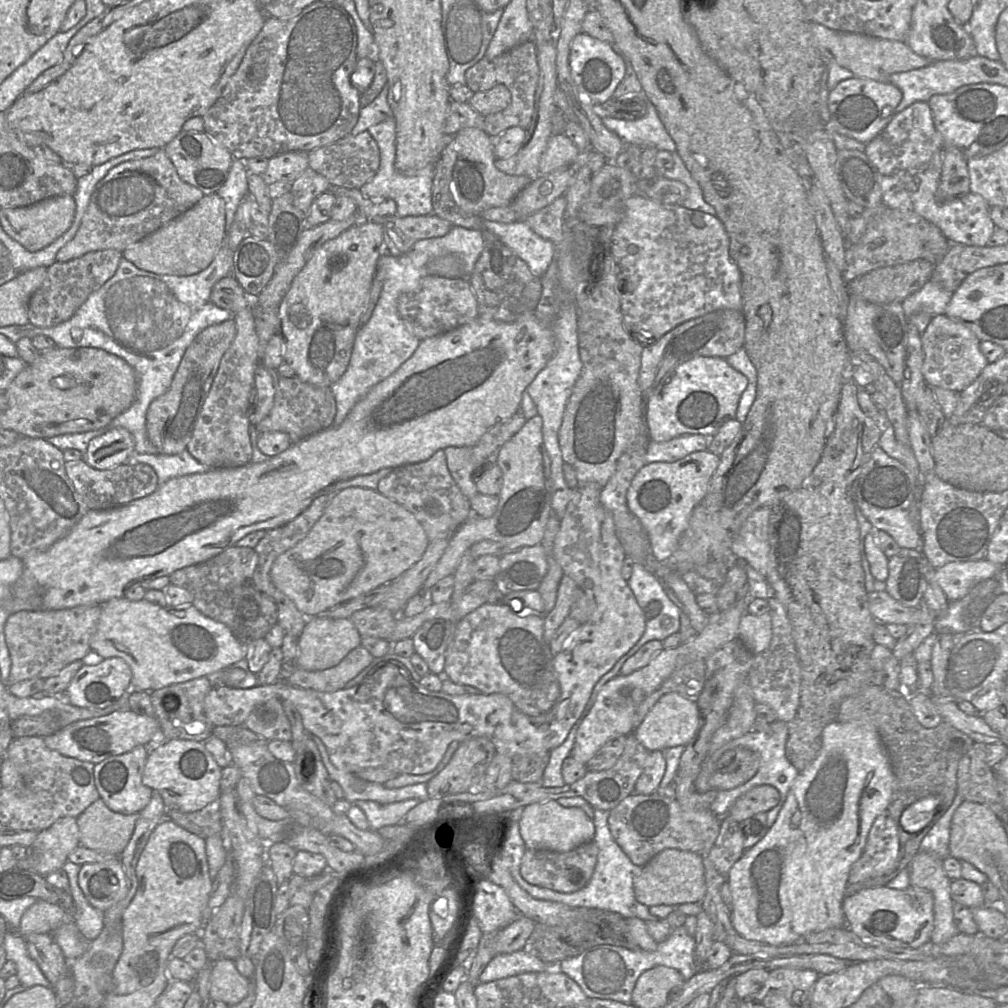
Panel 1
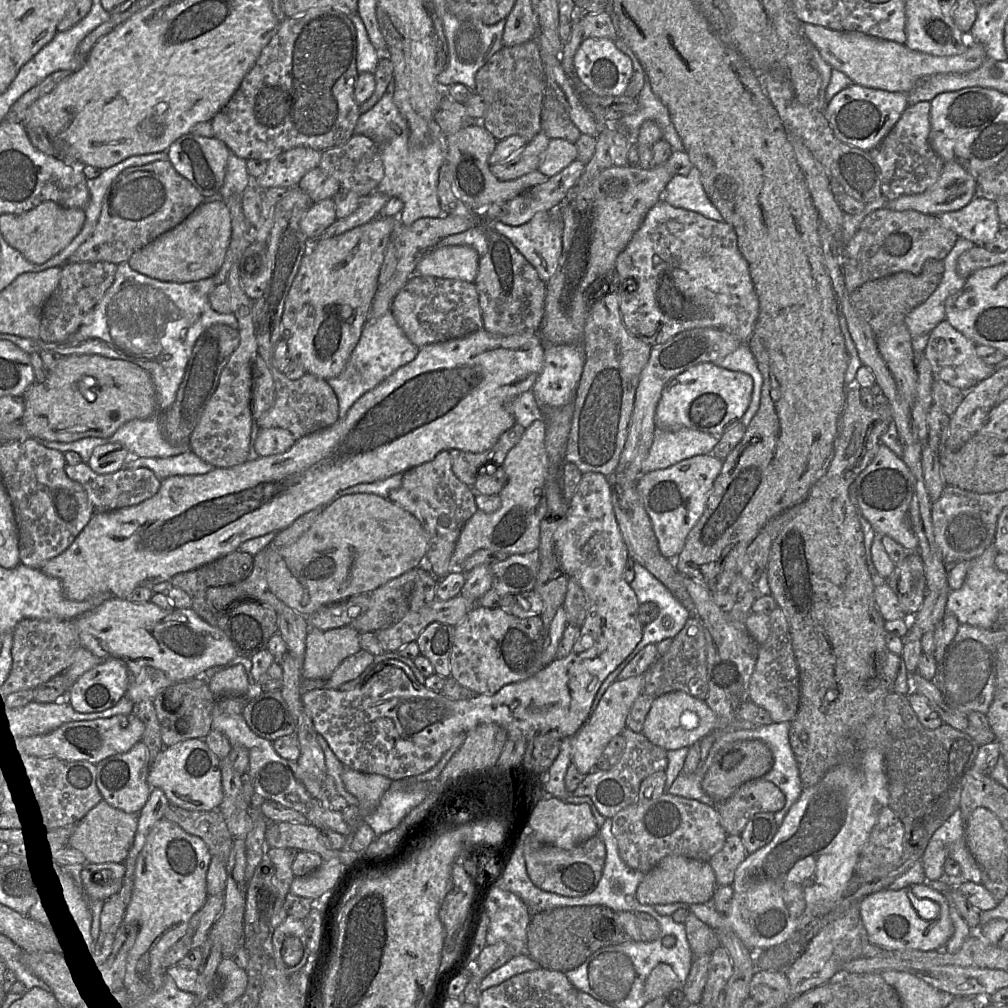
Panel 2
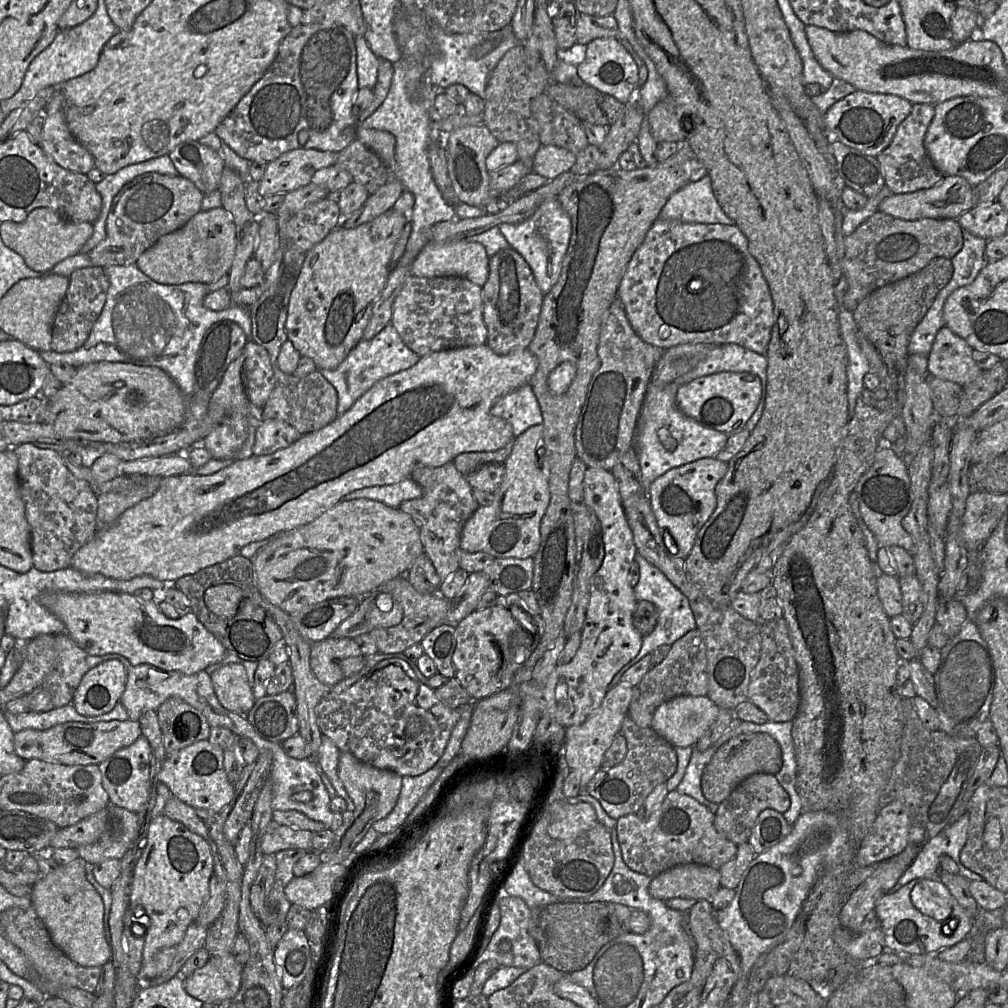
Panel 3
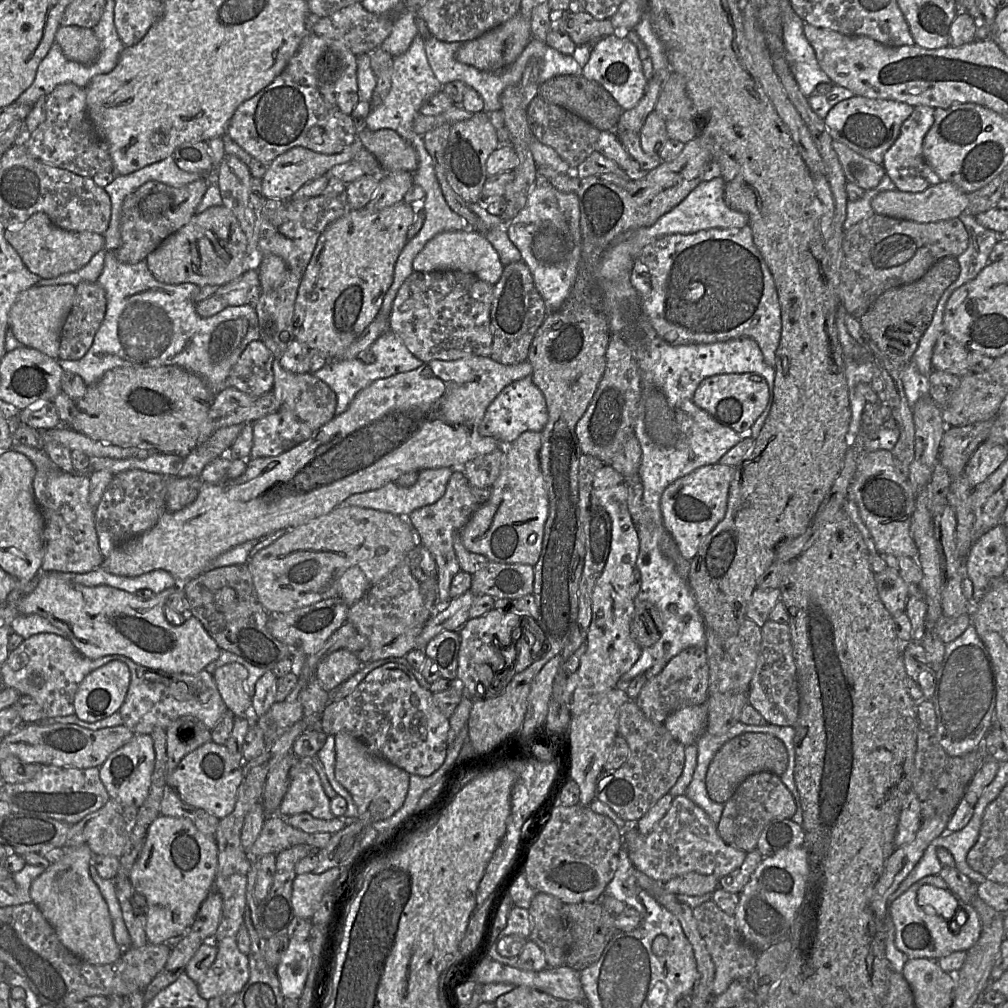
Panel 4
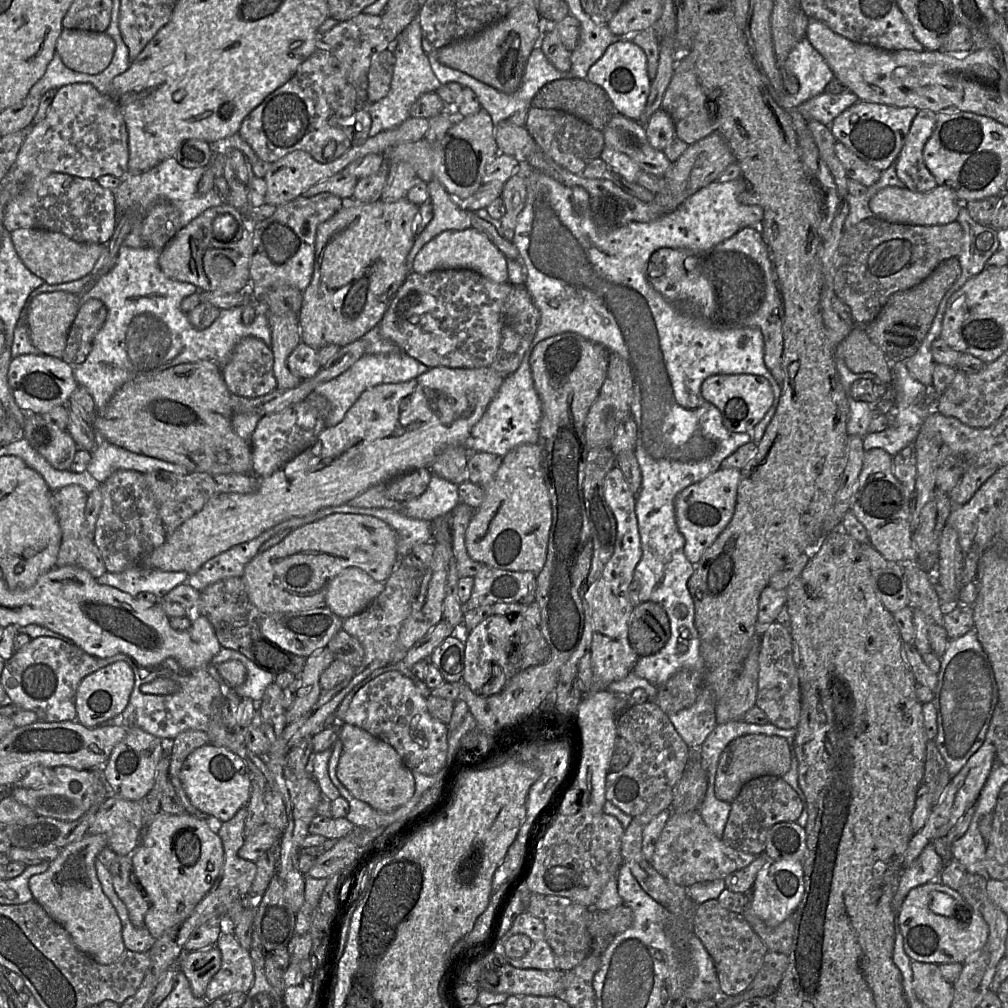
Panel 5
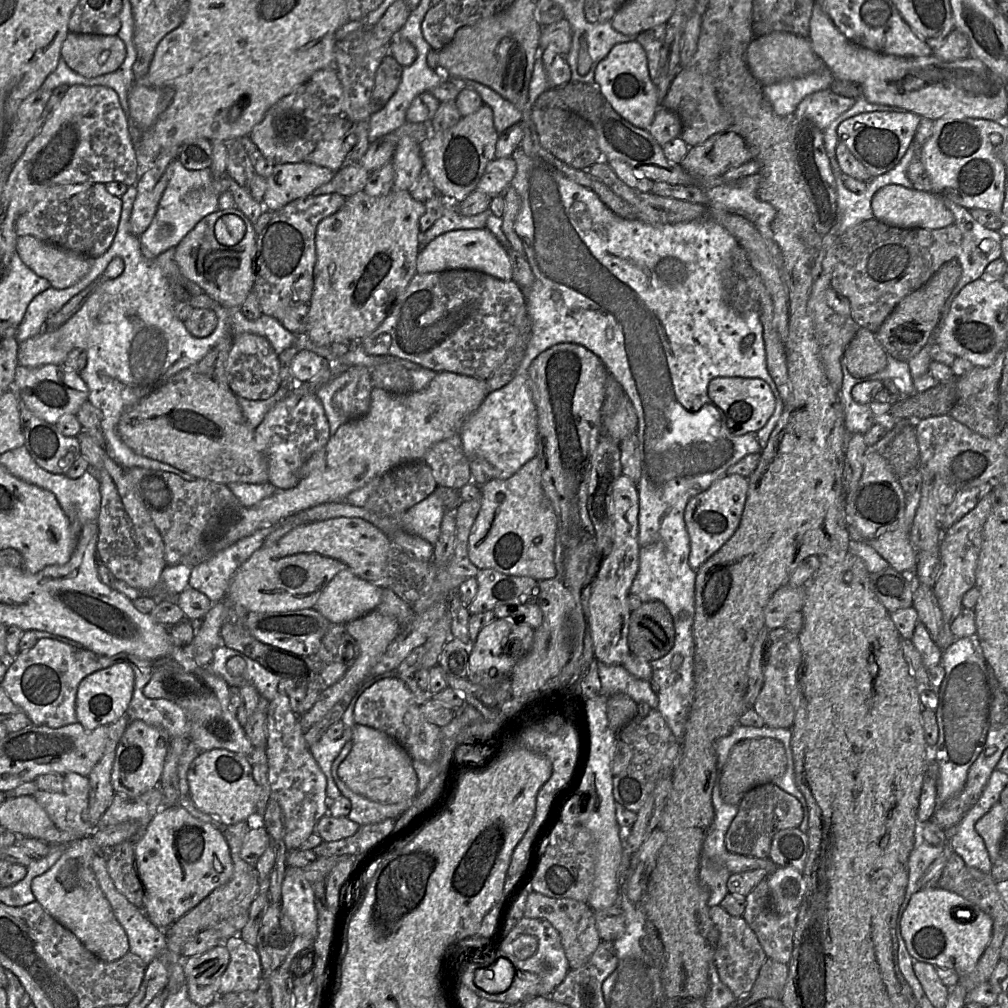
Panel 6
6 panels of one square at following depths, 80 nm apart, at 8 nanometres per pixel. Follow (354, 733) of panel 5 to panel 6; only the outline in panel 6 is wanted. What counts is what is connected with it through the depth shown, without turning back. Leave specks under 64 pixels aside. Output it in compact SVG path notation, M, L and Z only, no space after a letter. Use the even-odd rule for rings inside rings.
M356 724L350 741L352 749L337 772L352 792L382 804L399 803L416 795L418 780L413 760L392 737L380 730Z

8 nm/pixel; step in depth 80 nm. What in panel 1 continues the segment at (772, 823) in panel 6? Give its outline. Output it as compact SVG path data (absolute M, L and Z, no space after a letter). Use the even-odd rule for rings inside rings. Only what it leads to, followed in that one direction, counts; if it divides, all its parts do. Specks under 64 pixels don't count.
M768 784L758 785L741 796L726 814L741 823L759 812L768 812L778 805L779 791Z

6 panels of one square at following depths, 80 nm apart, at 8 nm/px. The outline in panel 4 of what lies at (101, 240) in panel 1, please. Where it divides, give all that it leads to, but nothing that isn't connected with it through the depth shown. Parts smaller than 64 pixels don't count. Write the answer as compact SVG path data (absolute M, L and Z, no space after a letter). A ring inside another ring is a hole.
M215 175L180 187L149 181L132 192L121 208L121 245L114 250L117 260L127 264L145 260L165 239L181 229L196 214L197 206L202 201L209 183L215 184Z

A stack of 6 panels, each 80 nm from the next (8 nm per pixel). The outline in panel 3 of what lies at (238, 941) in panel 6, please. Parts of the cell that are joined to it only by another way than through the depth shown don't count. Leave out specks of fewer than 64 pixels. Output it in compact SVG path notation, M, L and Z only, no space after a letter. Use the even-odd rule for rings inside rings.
M231 951L215 953L203 967L184 977L184 988L203 1003L231 1000L241 987L243 967Z

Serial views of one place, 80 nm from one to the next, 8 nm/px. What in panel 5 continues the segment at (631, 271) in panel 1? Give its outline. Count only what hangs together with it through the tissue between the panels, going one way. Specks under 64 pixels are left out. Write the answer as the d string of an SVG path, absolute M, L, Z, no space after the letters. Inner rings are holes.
M758 227L742 228L732 237L704 251L660 248L649 258L646 276L653 288L680 310L694 314L715 327L760 329L764 341L764 363L776 382L781 385L783 381L783 302L770 260L769 249Z

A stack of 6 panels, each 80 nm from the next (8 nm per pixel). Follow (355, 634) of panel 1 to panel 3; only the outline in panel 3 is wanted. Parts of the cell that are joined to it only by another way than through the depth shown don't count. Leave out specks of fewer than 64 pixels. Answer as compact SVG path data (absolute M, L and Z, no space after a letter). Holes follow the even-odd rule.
M328 637L311 644L310 668L320 682L332 688L344 679L342 661L360 655L360 647L353 638Z

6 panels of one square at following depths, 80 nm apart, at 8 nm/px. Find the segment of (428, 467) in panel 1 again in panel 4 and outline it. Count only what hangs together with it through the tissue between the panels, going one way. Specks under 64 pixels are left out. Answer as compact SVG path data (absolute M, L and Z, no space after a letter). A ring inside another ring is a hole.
M455 468L448 481L445 494L437 502L416 509L405 517L414 529L418 543L426 547L435 559L441 606L451 600L451 582L461 570L454 550L455 534L462 532L478 507L479 505L471 493L471 485L463 470Z

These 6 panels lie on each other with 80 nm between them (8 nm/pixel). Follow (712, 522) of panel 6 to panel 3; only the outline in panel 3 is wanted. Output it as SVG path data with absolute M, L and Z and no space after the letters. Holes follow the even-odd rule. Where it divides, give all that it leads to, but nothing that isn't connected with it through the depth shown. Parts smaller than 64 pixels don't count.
M716 457L701 458L668 470L649 486L647 496L670 555L685 560L691 552L699 530L716 507L715 488L727 468L727 463Z

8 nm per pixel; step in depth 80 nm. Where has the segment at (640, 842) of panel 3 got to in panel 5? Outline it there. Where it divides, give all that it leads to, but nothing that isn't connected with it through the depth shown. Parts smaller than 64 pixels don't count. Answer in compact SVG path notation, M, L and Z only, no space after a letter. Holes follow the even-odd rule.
M699 811L670 813L649 861L667 881L689 887L694 883L723 879L748 866L756 856L734 849L718 838L705 824Z

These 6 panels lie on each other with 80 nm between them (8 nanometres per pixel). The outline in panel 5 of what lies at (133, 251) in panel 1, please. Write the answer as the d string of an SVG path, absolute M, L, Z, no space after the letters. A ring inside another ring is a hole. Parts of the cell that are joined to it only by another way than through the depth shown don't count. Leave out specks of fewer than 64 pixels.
M228 203L205 210L183 226L161 250L159 266L169 278L189 282L205 291L244 292L250 284L250 260L253 253L253 222Z

